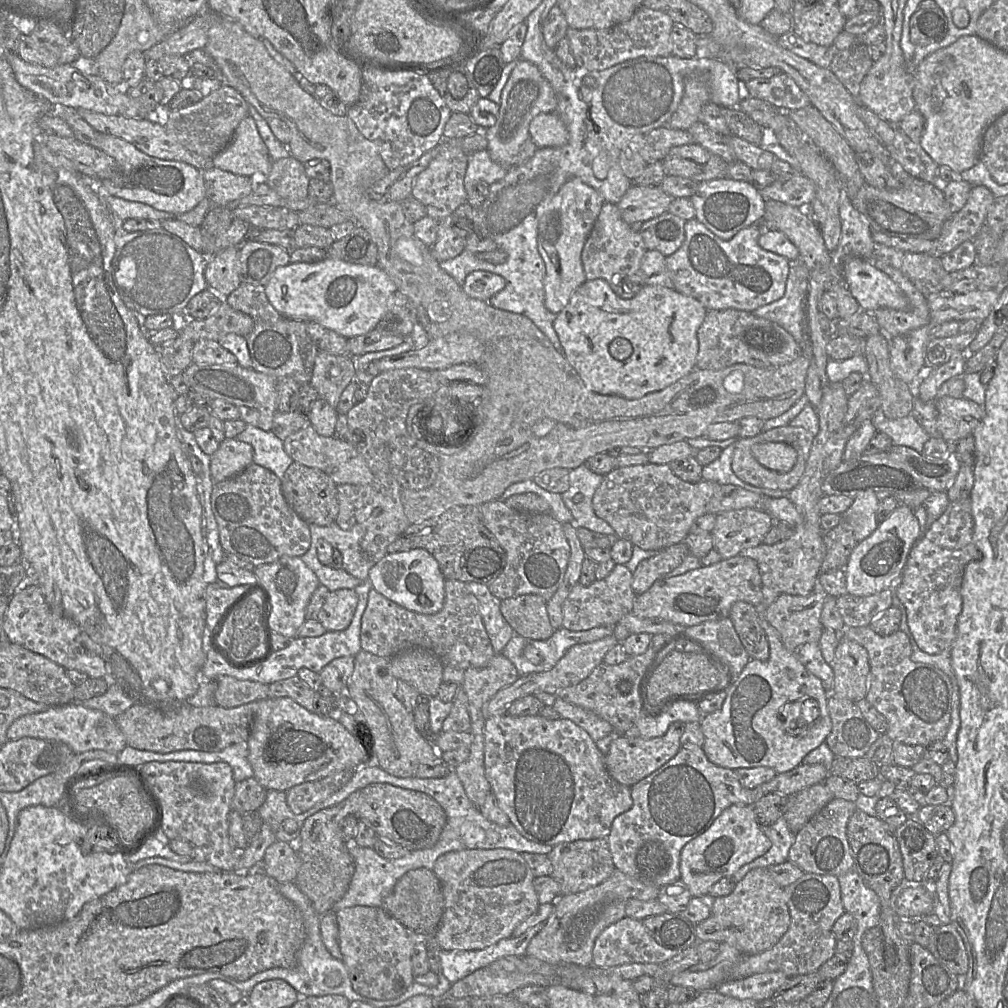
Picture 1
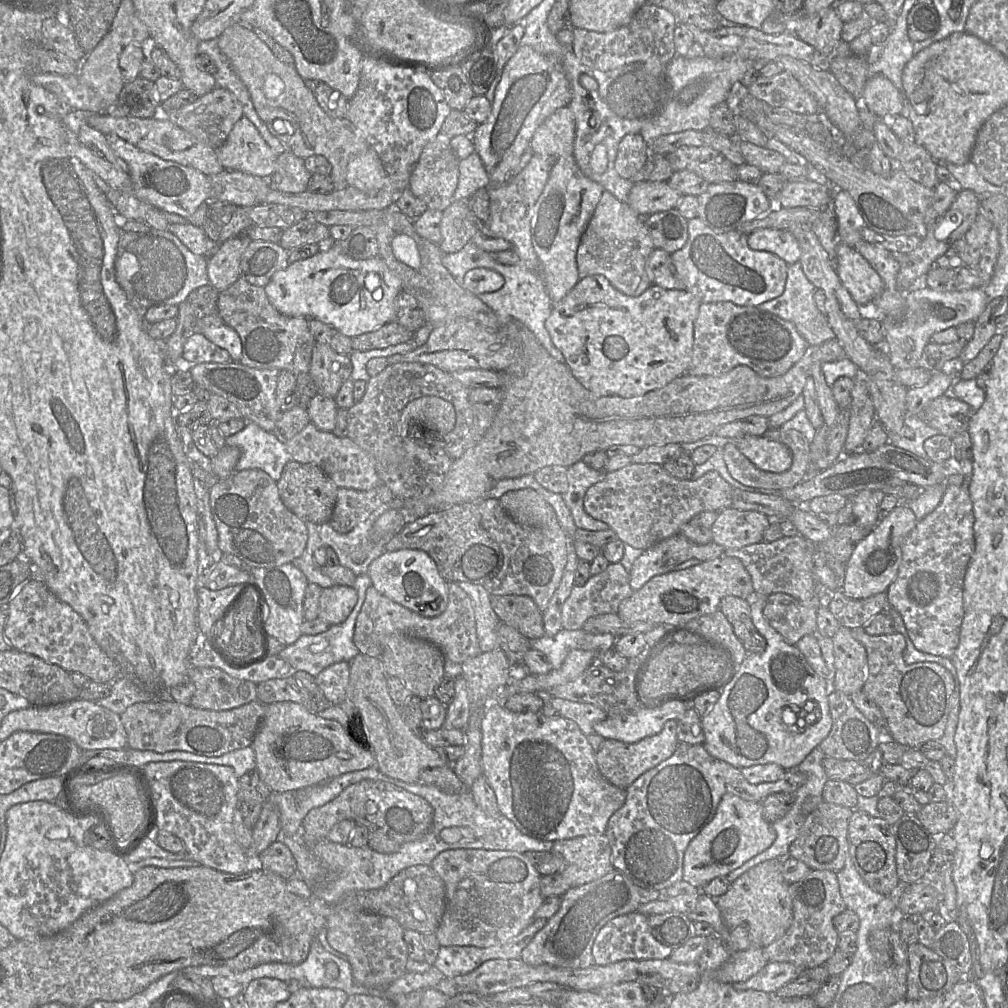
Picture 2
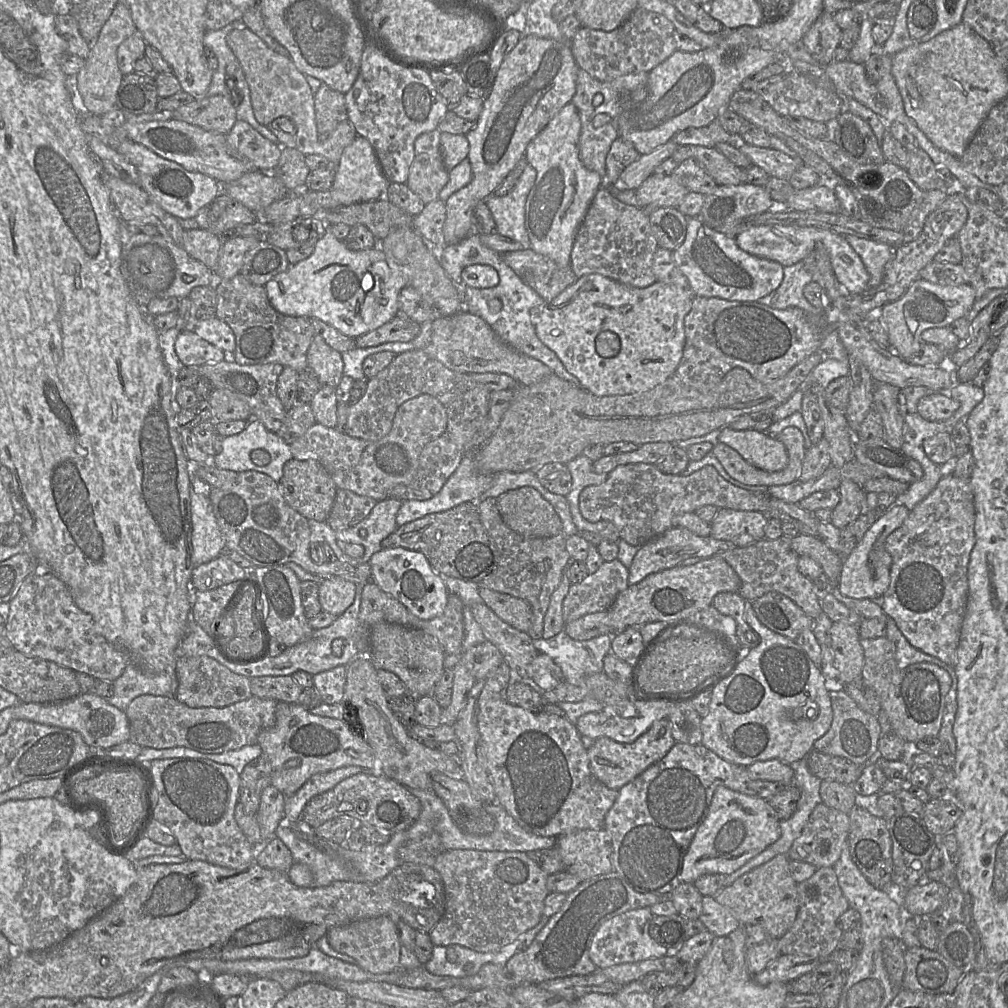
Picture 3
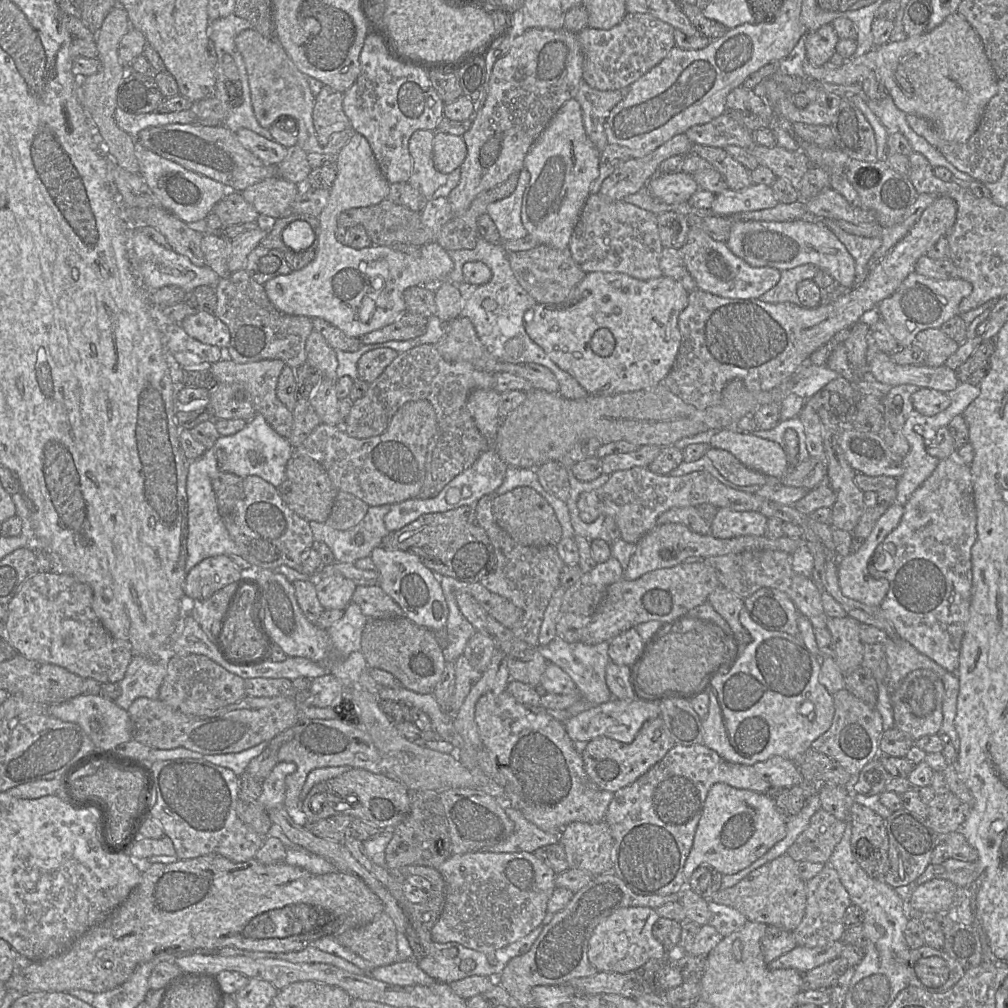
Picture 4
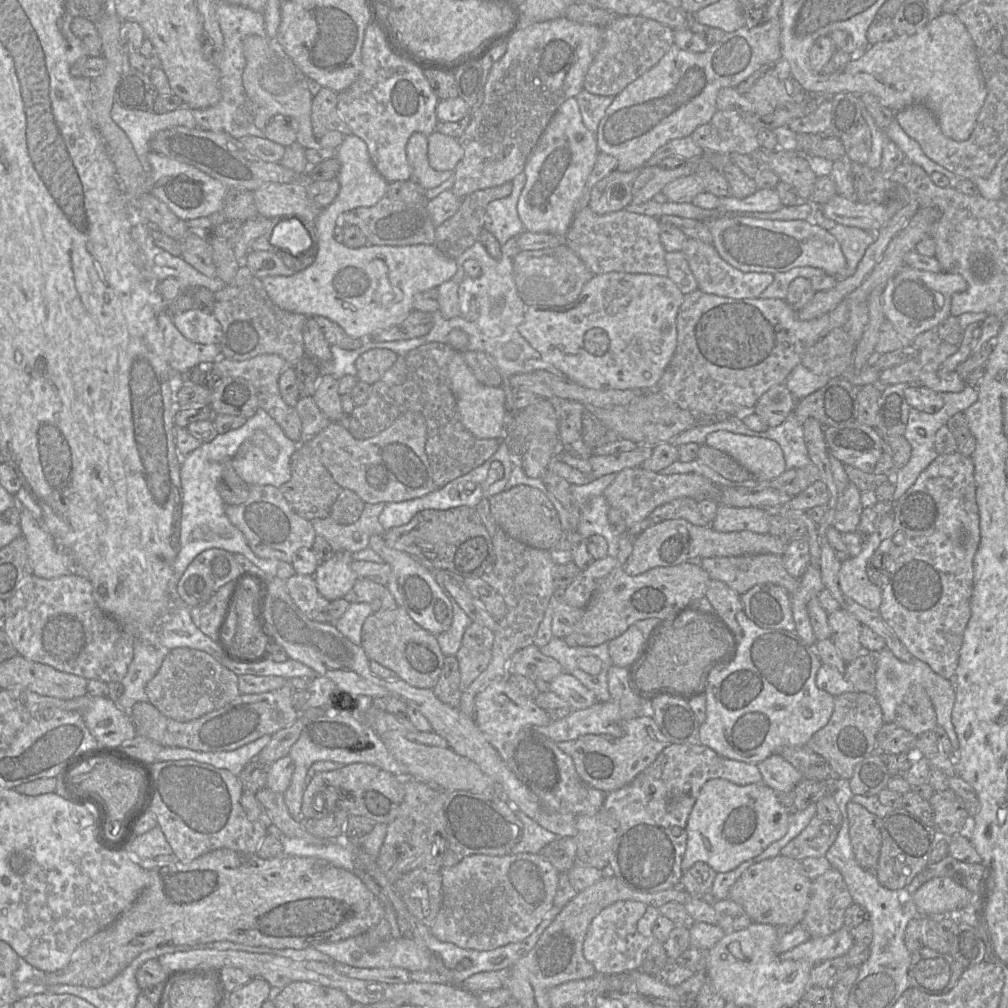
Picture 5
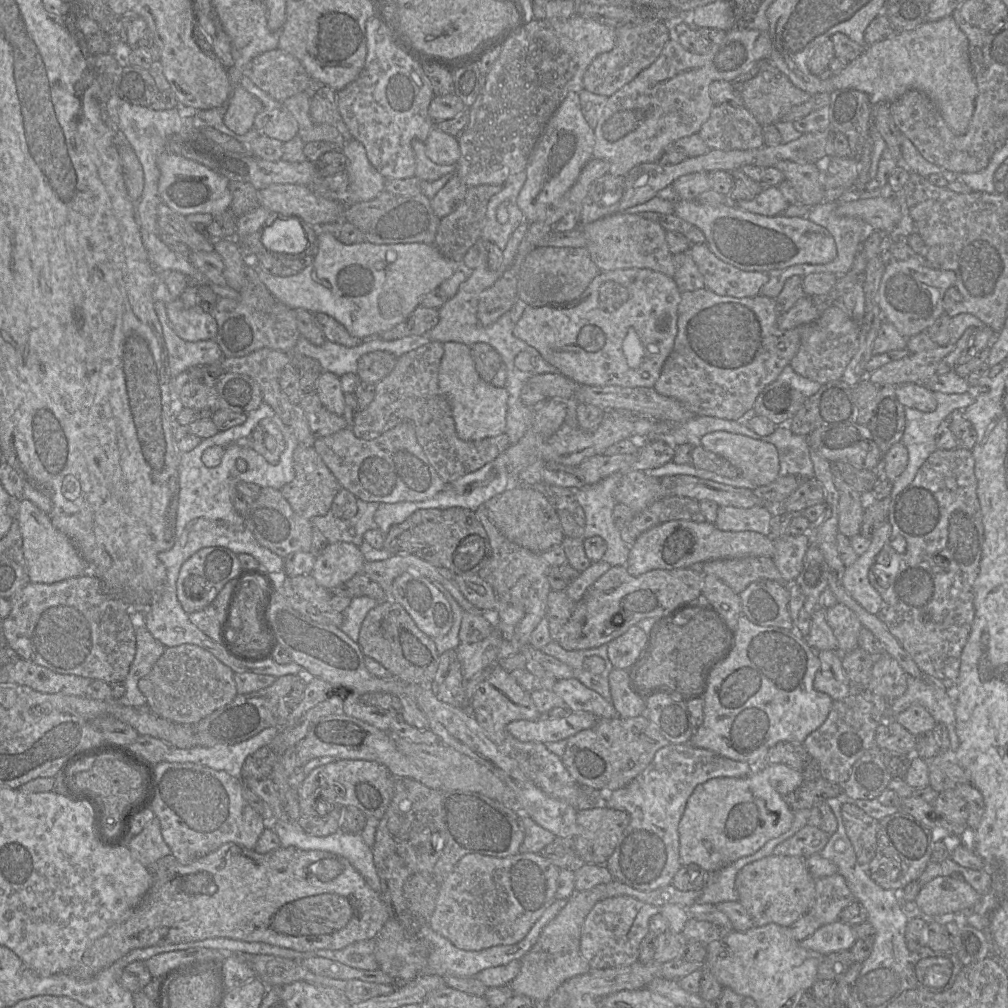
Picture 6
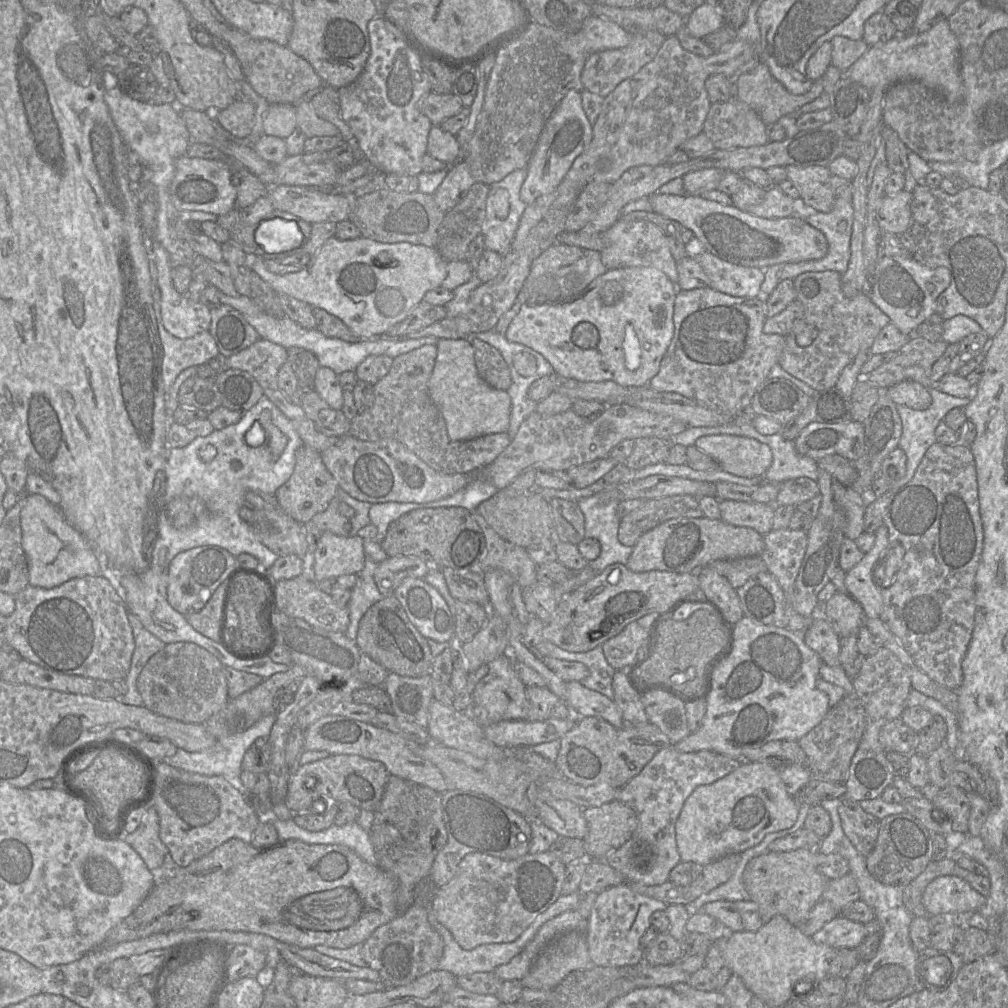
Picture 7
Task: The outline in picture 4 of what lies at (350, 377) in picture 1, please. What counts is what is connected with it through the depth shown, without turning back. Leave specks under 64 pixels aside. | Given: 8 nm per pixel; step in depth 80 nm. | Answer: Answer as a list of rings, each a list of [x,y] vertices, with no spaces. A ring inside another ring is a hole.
[[[314,329],[306,340],[305,353],[306,362],[316,368],[323,379],[337,381],[338,360],[336,352],[325,338]]]

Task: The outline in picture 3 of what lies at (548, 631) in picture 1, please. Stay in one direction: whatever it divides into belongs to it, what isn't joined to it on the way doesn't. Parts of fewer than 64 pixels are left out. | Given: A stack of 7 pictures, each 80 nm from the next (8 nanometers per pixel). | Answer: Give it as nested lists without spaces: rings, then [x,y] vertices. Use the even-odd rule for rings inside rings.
[[[482,586],[479,595],[501,620],[519,631],[528,632],[532,624],[532,610],[527,601]]]

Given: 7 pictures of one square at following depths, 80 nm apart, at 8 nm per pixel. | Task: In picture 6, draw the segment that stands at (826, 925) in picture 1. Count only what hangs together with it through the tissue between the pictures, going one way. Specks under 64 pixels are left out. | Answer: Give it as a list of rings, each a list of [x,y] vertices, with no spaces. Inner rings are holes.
[[[837,873],[816,880],[815,898],[807,913],[813,916],[820,926],[827,925],[840,920],[840,913],[854,901],[853,894],[848,888],[844,877]]]

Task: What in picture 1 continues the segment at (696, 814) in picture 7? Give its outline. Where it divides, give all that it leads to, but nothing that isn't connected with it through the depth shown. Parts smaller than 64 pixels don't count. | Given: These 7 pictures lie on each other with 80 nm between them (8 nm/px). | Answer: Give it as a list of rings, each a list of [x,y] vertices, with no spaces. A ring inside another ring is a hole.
[[[731,805],[726,808],[703,833],[687,842],[680,854],[680,880],[689,888],[692,897],[707,897],[713,884],[724,877],[732,877],[743,865],[764,855],[771,841],[756,821],[752,805]]]

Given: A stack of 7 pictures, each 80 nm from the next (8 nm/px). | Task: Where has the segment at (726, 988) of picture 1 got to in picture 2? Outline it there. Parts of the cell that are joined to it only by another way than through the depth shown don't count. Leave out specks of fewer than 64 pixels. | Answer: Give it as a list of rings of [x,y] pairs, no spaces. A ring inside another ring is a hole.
[[[768,962],[757,974],[745,982],[736,982],[736,990],[757,990],[770,995],[796,979],[803,969],[789,962]]]

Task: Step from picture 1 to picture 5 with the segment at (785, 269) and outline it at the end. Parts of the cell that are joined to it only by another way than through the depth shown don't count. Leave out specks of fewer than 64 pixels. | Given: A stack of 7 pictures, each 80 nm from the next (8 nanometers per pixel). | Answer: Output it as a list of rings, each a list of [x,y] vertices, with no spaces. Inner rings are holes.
[[[688,238],[684,253],[691,272],[693,273],[698,289],[709,294],[733,299],[760,298],[761,293],[773,282],[771,273],[743,272],[727,263],[712,244]]]

